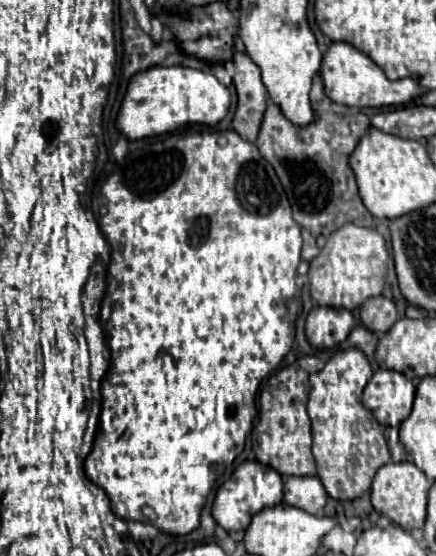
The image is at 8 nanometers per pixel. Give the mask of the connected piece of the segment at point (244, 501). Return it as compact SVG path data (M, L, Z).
M246 461L238 465L232 477L220 485L216 491L212 507L212 515L216 523L220 523L226 531L244 531L252 517L266 507L274 507L282 501L282 477L272 467L262 467L258 461Z

